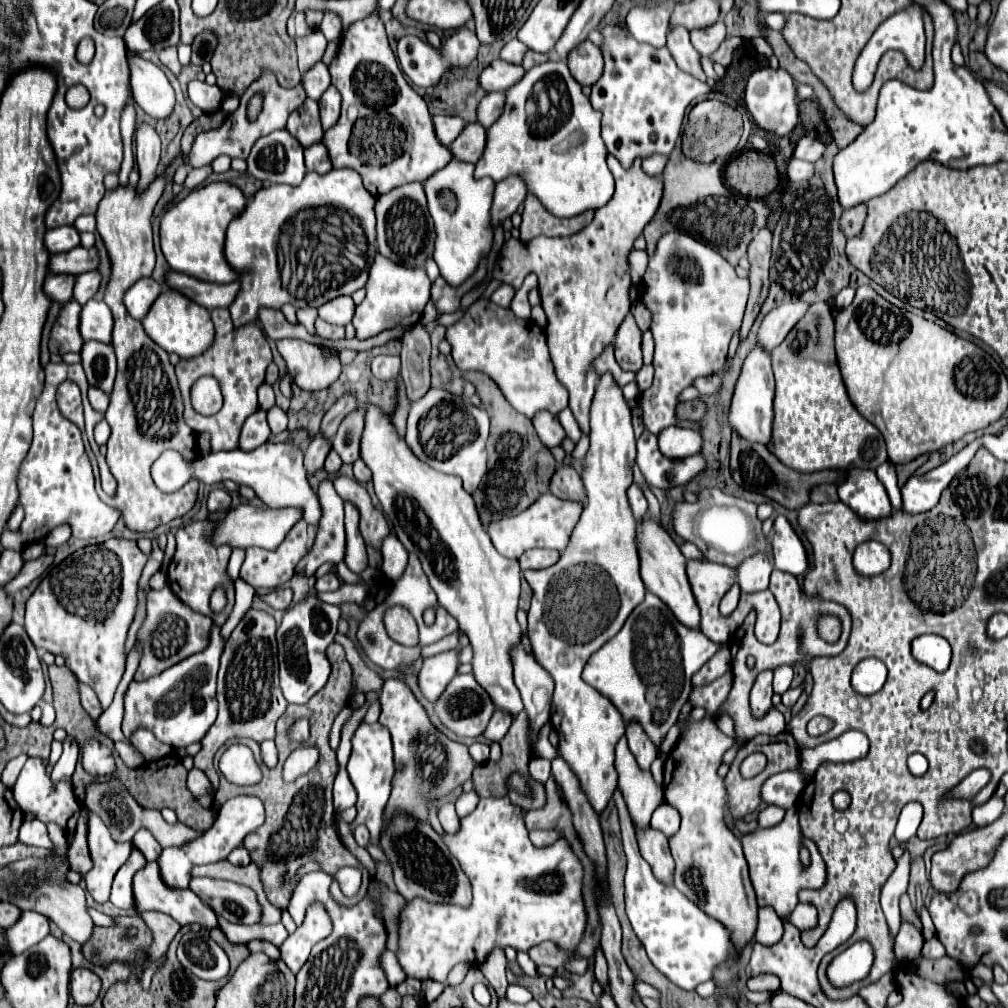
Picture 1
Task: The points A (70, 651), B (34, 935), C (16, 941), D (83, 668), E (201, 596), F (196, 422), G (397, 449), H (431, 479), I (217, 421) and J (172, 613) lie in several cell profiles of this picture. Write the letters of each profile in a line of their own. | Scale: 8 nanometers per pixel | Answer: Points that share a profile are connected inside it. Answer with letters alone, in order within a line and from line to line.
A D
B C
E
F I
G H
J

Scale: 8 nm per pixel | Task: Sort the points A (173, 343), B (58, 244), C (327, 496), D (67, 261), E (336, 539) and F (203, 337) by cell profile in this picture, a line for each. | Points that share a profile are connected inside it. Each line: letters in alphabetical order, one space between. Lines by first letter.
A F
B
C E
D

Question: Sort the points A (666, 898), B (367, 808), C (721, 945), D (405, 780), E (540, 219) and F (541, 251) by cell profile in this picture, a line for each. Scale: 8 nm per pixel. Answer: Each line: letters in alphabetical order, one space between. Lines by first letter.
A C
B
D
E
F

